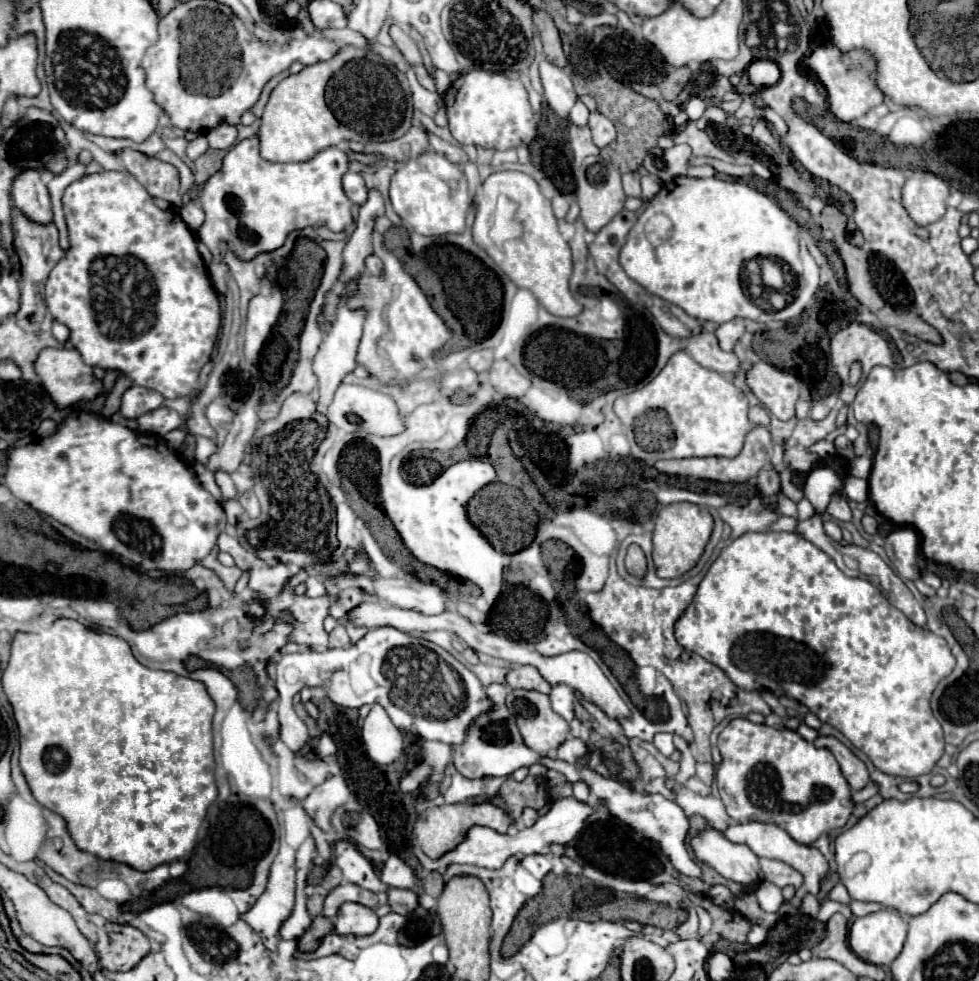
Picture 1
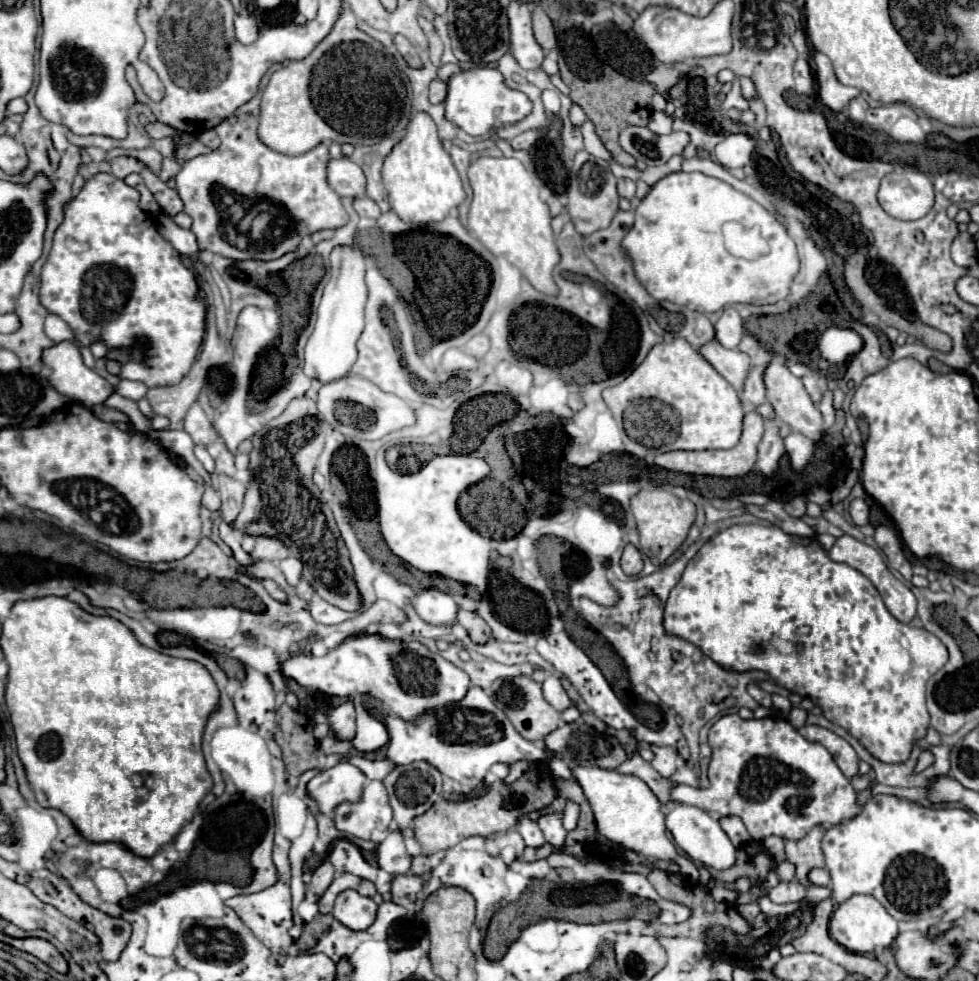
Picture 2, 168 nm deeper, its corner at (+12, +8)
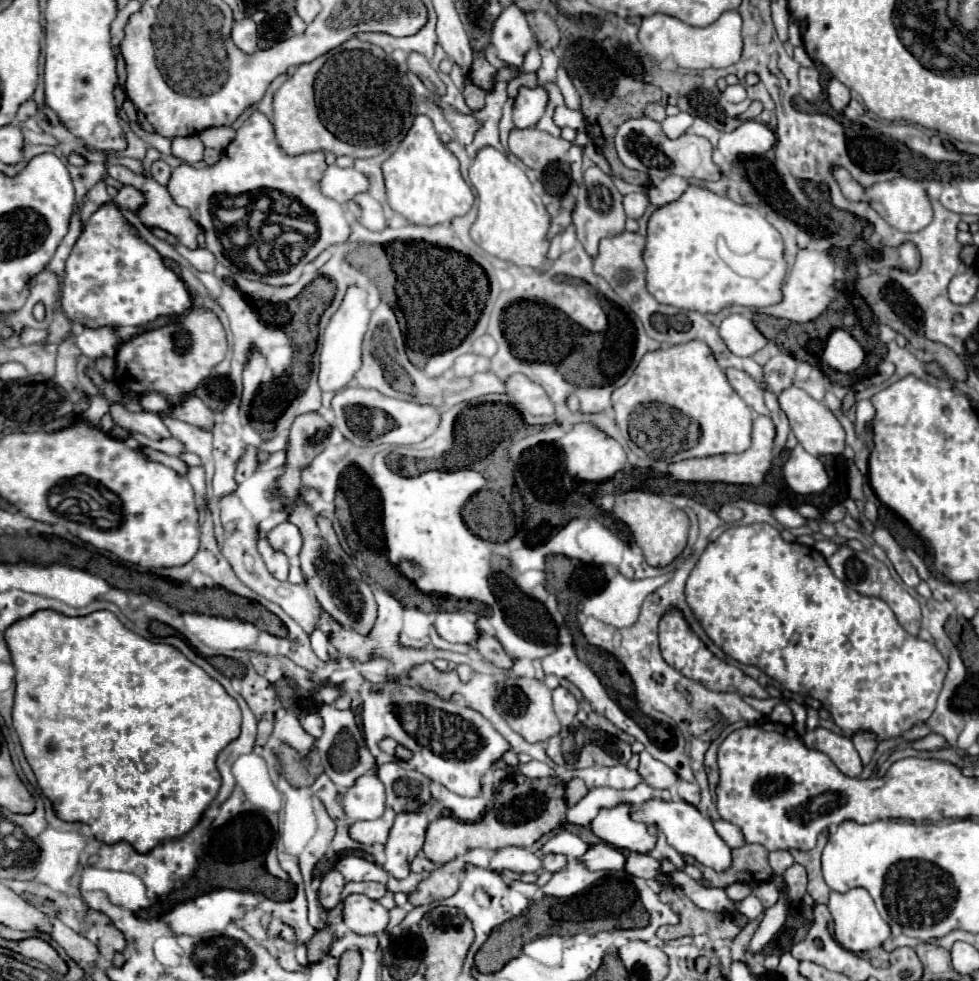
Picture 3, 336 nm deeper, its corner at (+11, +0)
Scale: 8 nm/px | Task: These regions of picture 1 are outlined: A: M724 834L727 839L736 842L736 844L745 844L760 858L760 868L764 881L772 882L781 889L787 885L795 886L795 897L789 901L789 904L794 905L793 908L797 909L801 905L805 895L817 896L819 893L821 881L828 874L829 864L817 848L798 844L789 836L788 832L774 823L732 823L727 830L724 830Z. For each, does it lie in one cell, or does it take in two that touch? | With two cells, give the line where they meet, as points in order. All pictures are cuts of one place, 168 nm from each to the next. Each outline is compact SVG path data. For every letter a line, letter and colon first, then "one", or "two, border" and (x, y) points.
A: two, border (760, 858), (780, 859), (796, 869), (803, 877), (802, 883), (797, 889)

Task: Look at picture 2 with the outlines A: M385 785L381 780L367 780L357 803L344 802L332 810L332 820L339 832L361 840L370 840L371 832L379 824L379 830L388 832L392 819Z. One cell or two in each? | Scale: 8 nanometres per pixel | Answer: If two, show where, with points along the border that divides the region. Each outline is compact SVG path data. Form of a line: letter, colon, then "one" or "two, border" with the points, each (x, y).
A: one

